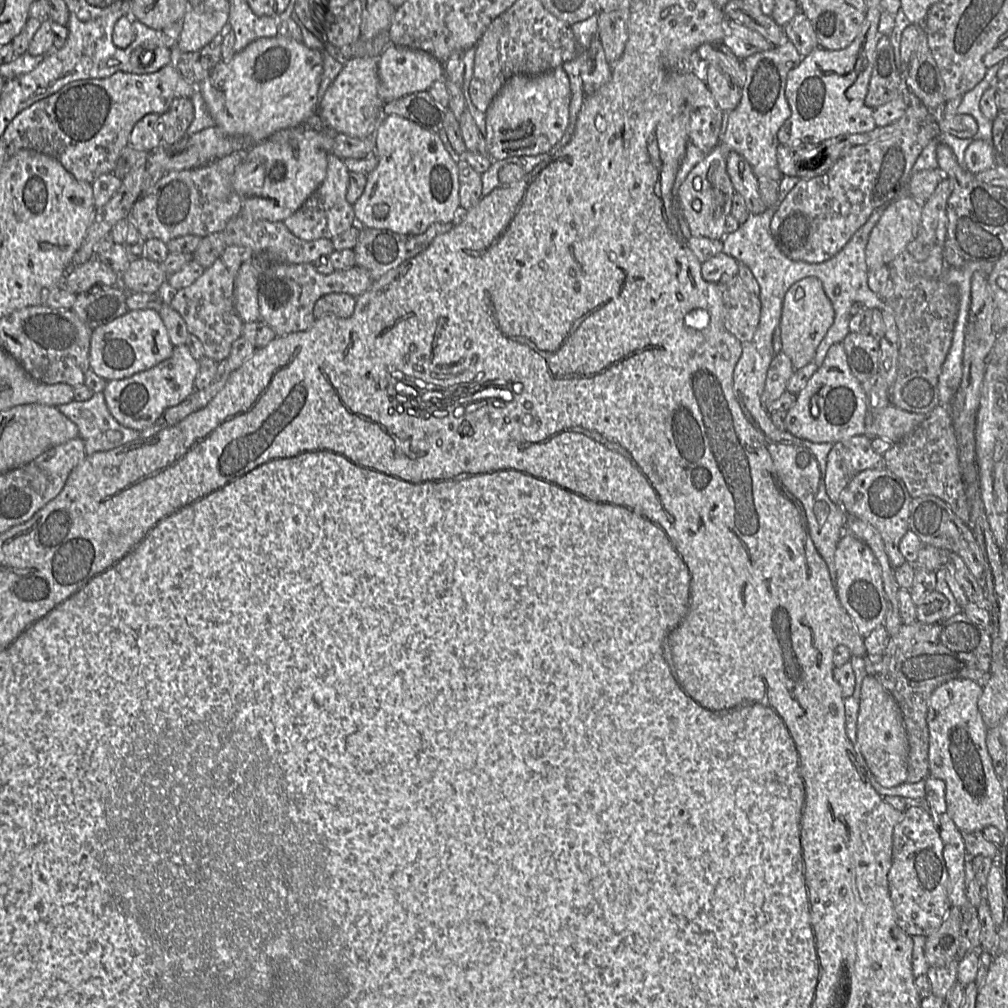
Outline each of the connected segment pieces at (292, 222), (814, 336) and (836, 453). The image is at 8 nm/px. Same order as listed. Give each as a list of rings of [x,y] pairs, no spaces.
[[[333,154],[328,156],[327,163],[326,176],[320,186],[298,210],[283,221],[293,235],[304,241],[321,238],[332,240],[351,226],[356,225],[353,206],[346,200],[350,171],[346,167],[344,160]]]
[[[815,277],[802,279],[787,290],[778,329],[781,351],[791,360],[794,370],[800,370],[813,361],[820,342],[834,321],[834,315],[831,301],[819,279]]]
[[[866,435],[833,444],[827,456],[825,487],[828,497],[840,504],[840,494],[861,471],[883,467],[883,456],[874,451]]]

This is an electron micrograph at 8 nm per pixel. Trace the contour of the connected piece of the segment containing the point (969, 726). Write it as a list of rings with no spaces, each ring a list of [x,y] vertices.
[[[952,679],[931,694],[927,712],[929,775],[944,782],[947,814],[961,833],[981,833],[985,827],[993,826],[1005,835],[1007,822],[1003,790],[987,750],[987,728],[978,709],[981,694],[982,687],[969,679]]]

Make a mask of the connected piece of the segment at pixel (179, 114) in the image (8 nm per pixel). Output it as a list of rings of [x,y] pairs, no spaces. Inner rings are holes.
[[[176,98],[170,108],[160,115],[163,124],[162,146],[172,146],[187,136],[187,129],[194,118],[191,98]]]

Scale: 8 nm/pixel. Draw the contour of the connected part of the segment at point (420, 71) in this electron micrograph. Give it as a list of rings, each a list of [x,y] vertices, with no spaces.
[[[389,45],[377,60],[378,96],[384,104],[411,93],[426,91],[444,76],[443,63],[423,50]]]

